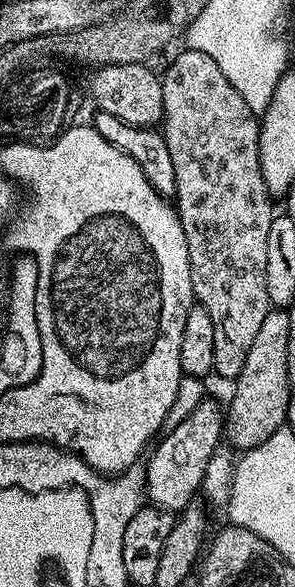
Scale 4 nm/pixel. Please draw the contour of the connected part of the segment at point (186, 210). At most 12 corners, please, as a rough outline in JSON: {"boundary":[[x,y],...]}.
{"boundary":[[182,49],[160,75],[193,297],[236,380],[271,309],[258,115]]}

